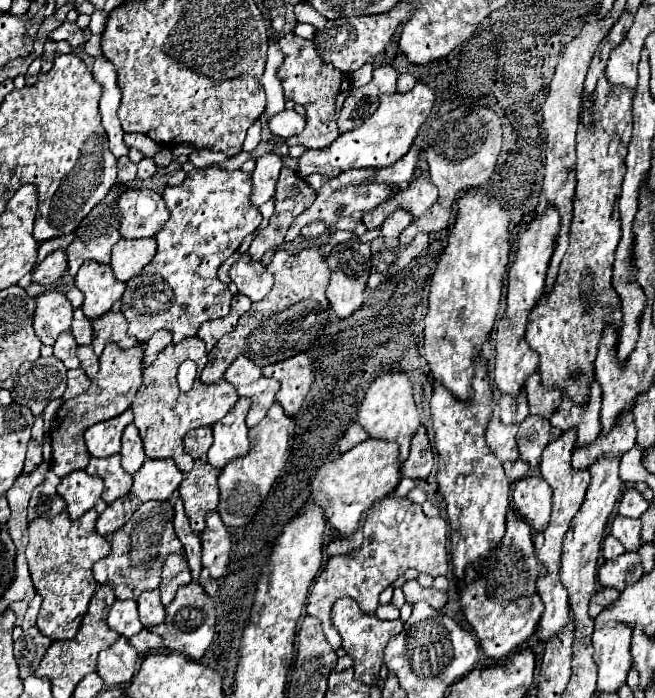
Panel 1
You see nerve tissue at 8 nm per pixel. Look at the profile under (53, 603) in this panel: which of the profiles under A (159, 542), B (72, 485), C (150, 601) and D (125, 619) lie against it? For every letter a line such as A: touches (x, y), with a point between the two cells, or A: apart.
A: touches (100, 559)
B: touches (78, 517)
C: apart
D: apart

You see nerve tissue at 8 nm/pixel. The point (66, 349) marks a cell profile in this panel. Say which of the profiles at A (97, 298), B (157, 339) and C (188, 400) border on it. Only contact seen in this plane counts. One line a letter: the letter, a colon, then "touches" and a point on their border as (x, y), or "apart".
A: apart
B: apart
C: apart

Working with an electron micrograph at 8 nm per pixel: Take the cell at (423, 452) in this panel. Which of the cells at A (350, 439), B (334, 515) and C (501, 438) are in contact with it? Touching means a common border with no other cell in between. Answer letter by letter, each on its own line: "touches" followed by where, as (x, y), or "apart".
A: apart
B: touches (399, 469)
C: apart

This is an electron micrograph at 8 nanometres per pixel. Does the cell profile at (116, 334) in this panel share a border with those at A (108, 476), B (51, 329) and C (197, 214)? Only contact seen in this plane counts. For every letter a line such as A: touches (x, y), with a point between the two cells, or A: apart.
A: apart
B: apart
C: touches (127, 328)

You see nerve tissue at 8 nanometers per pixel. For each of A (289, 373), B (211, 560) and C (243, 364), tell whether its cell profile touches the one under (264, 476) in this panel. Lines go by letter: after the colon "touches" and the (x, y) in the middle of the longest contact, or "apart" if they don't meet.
A: touches (283, 409)
B: touches (222, 519)
C: touches (264, 415)

